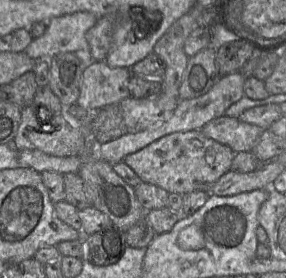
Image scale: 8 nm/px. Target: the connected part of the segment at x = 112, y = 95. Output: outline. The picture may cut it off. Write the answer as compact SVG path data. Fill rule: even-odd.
M104 60L92 61L83 70L76 105L86 111L97 111L117 105L127 97L131 77L128 68L111 67Z

